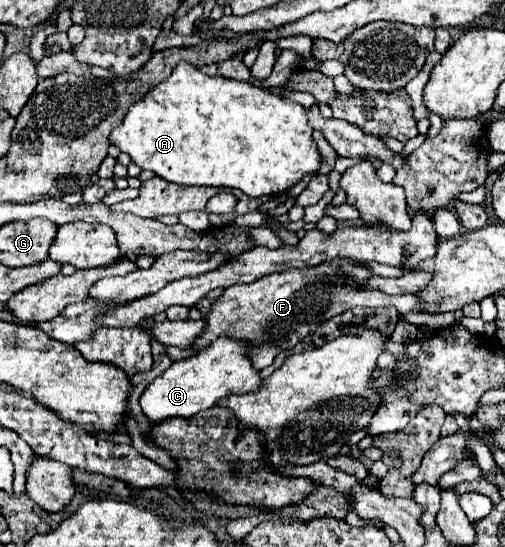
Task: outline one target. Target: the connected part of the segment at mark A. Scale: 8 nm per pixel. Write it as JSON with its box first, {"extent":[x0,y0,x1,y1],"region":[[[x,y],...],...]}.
{"extent":[110,61,320,197],"region":[[[180,61],[166,81],[152,87],[128,109],[124,121],[110,133],[110,145],[128,153],[140,169],[150,169],[170,183],[234,187],[248,197],[284,193],[306,173],[320,167],[320,153],[312,139],[312,129],[308,129],[306,109],[302,105],[248,81],[208,77],[188,61]]]}

